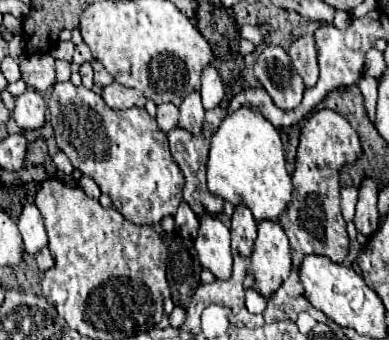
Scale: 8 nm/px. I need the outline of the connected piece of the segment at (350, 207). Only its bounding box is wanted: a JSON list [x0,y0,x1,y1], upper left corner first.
[341,187,357,221]

